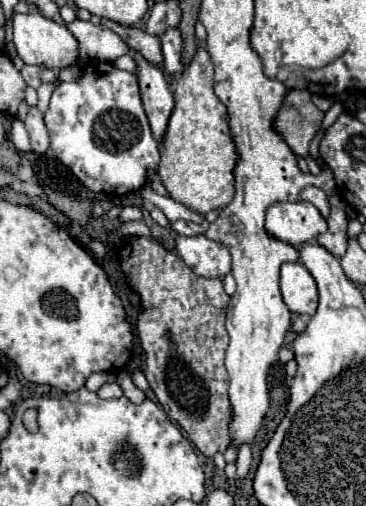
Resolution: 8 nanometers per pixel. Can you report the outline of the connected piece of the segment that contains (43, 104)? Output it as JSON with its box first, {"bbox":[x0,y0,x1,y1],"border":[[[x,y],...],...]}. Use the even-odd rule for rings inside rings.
{"bbox":[37,82,53,112],"border":[[[49,82],[49,84],[43,84],[43,86],[39,86],[37,88],[37,94],[39,94],[39,104],[37,104],[37,108],[41,110],[41,112],[45,112],[47,110],[47,106],[49,106],[49,98],[51,98],[51,92],[53,92],[53,82]]]}

